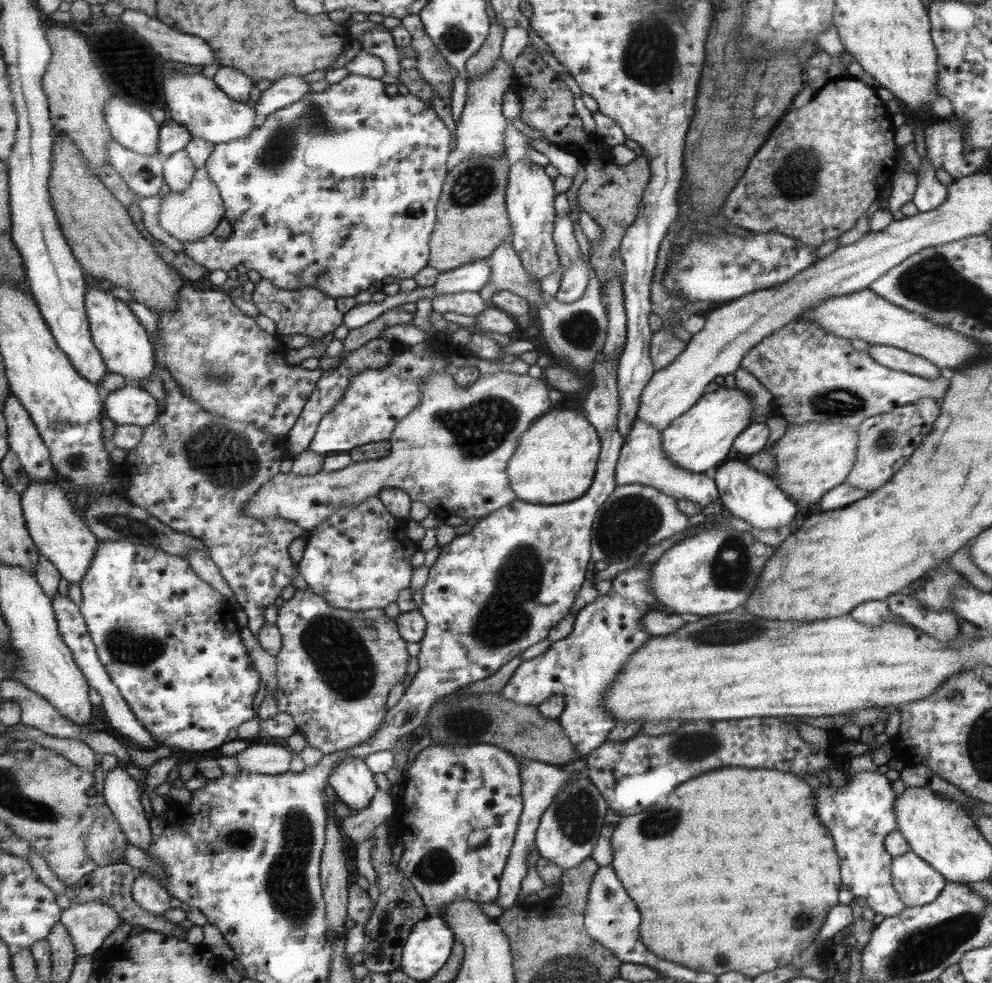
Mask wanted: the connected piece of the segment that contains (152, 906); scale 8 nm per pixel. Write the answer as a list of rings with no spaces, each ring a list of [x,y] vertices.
[[[140,875],[135,880],[132,892],[135,903],[155,916],[163,916],[163,913],[170,908],[170,893],[149,876]]]

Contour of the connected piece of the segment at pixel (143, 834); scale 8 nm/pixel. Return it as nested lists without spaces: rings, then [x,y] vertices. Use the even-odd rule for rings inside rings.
[[[118,762],[105,776],[104,796],[109,809],[125,830],[129,844],[139,850],[147,850],[150,820],[145,817],[140,804],[139,786],[135,783],[135,778],[127,774],[125,767]]]

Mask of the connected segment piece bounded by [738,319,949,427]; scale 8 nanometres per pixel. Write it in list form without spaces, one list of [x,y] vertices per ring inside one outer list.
[[[799,319],[761,339],[747,354],[743,355],[743,360],[738,367],[747,370],[771,394],[771,411],[775,412],[775,416],[783,418],[788,425],[835,422],[843,426],[856,427],[865,419],[891,412],[895,407],[913,404],[923,398],[933,398],[940,403],[949,387],[949,377],[946,374],[927,380],[915,374],[887,368],[871,359],[866,352],[855,350],[849,343],[849,339],[835,337],[833,333],[827,333],[825,329],[818,328],[814,323]]]

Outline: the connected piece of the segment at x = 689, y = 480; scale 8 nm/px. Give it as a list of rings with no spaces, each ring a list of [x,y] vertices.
[[[633,418],[631,426],[629,426],[629,432],[622,439],[622,448],[619,450],[617,466],[613,469],[613,478],[617,486],[623,486],[623,484],[647,485],[666,493],[667,496],[674,496],[677,500],[682,498],[683,500],[696,502],[700,505],[700,508],[712,502],[721,505],[719,492],[717,492],[711,475],[705,472],[695,474],[673,464],[663,452],[661,431],[655,428],[653,424],[647,424],[639,418]]]

